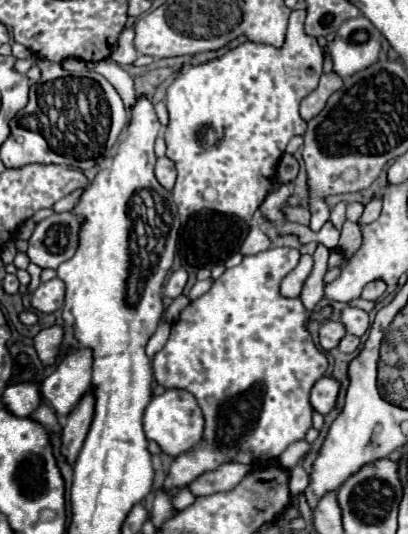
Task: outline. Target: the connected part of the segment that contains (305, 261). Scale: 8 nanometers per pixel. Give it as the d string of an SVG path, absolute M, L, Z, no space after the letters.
M302 254L300 256L300 262L298 266L282 280L282 296L288 296L288 298L296 298L300 294L300 288L302 288L302 282L306 280L306 276L310 274L312 270L312 256L310 254Z

